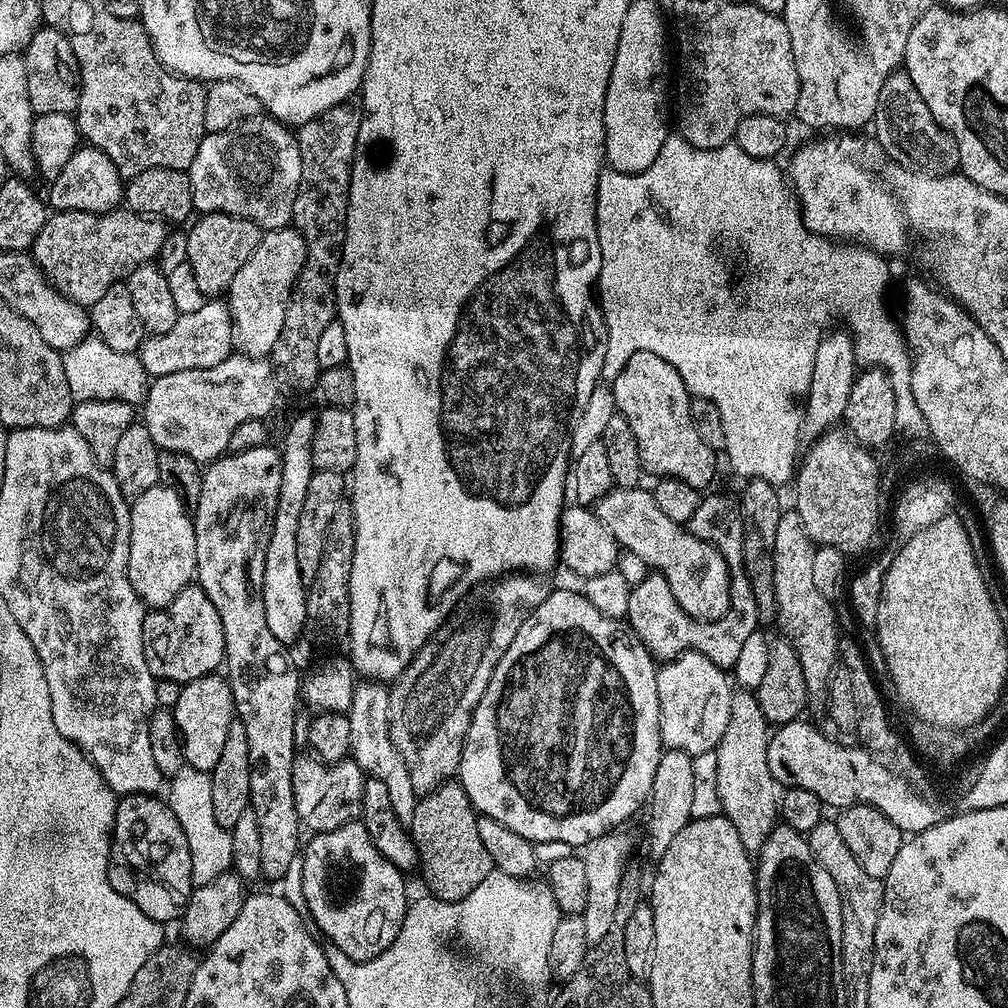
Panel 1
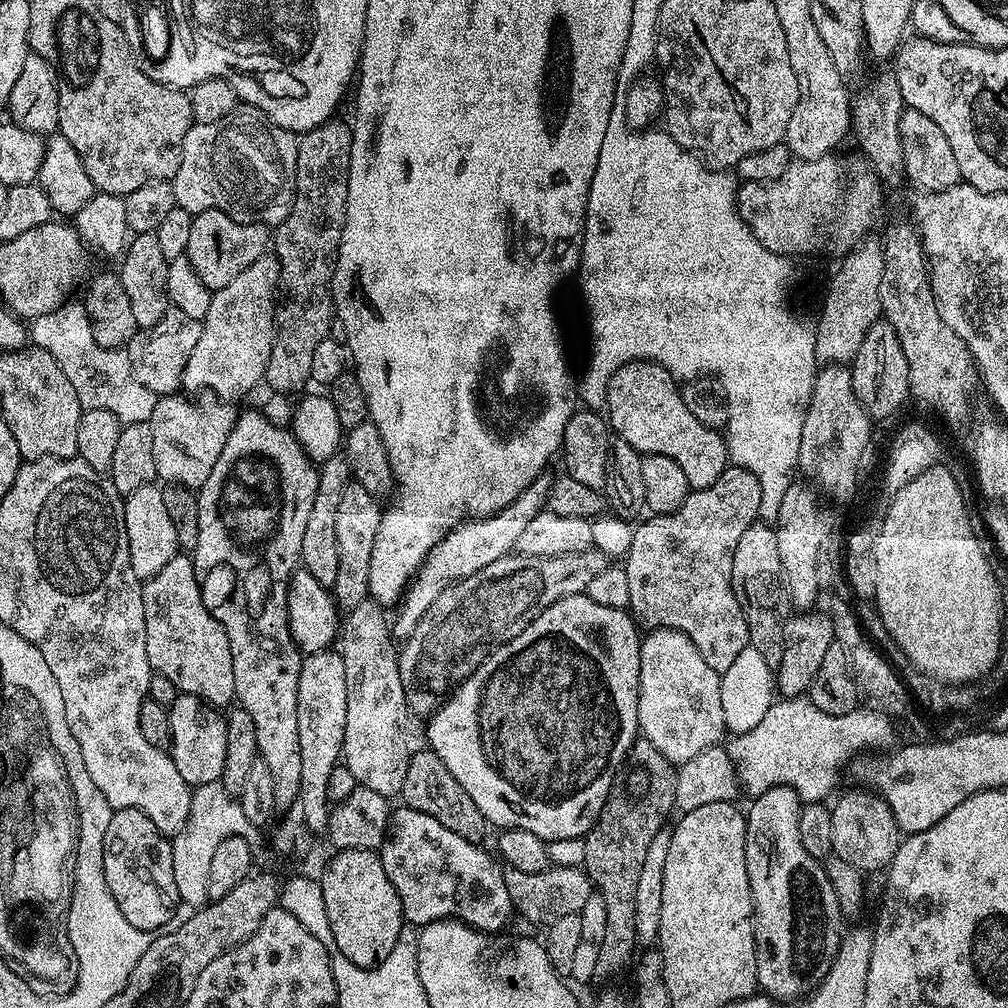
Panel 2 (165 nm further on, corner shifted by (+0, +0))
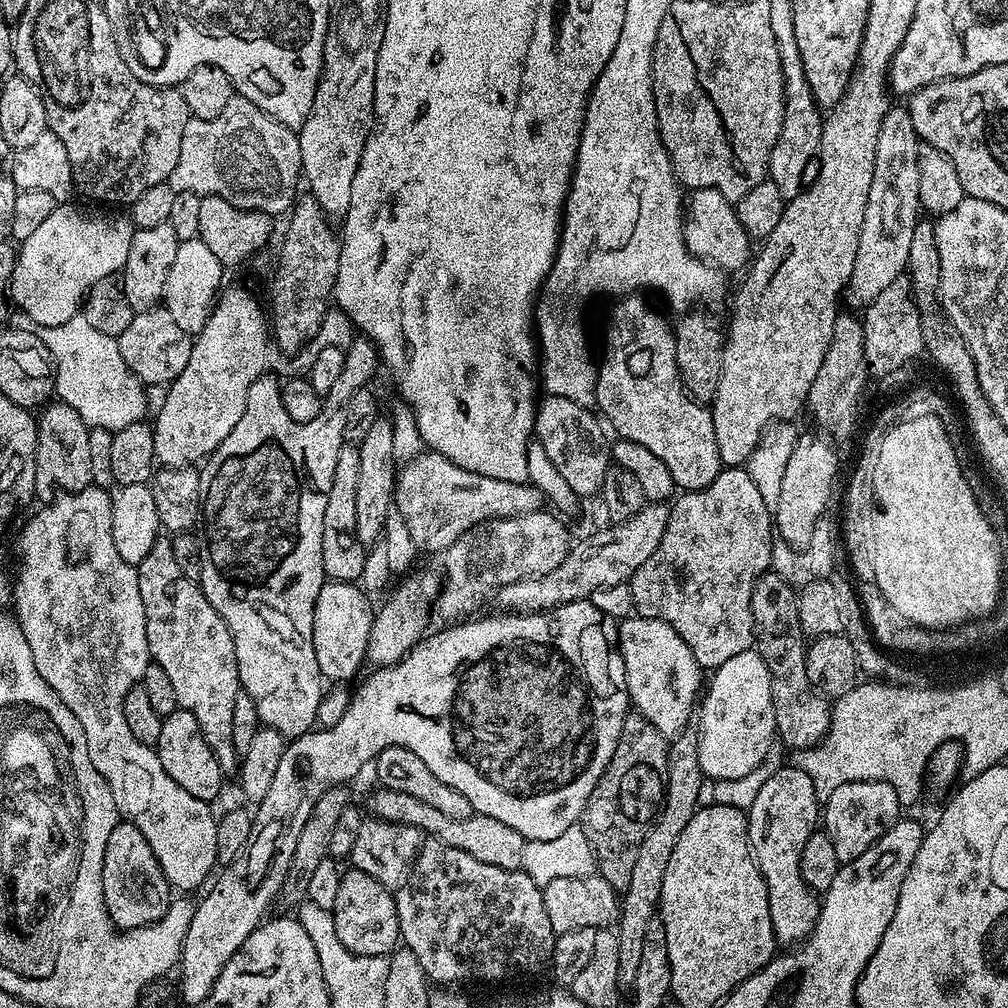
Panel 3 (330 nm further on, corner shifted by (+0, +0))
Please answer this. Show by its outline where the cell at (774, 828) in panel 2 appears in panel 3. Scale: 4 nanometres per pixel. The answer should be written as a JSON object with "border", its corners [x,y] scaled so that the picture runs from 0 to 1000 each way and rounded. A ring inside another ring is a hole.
{"border":[[[777,760],[772,763],[757,777],[752,792],[749,792],[748,798],[741,803],[740,809],[742,812],[742,838],[746,840],[746,850],[749,851],[756,871],[760,875],[764,895],[764,915],[768,919],[771,938],[793,938],[806,928],[815,900],[811,886],[802,881],[800,875],[796,875],[796,863],[794,862],[796,839],[800,839],[800,831],[804,831],[804,827],[811,824],[812,814],[815,810],[815,798],[810,792],[808,776],[804,776],[804,768],[797,766],[793,760],[786,760],[786,762]]]}

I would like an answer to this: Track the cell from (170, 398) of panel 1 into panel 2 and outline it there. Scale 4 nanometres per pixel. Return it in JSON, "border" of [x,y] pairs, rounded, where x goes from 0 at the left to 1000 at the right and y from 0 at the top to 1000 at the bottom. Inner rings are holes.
{"border":[[[172,391],[156,396],[149,418],[153,431],[153,462],[156,473],[160,477],[163,475],[164,481],[196,486],[204,474],[208,474],[208,466],[212,458],[216,458],[220,442],[224,442],[224,435],[234,421],[236,409],[226,399],[189,401],[186,395],[183,391]]]}

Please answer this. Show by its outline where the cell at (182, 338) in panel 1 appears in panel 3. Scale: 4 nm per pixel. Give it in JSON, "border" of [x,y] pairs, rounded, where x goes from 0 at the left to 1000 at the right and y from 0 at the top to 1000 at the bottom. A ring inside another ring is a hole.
{"border":[[[162,304],[134,311],[129,323],[121,327],[117,336],[121,355],[125,355],[125,363],[129,363],[131,370],[144,383],[170,381],[177,375],[177,371],[181,371],[185,359],[188,359],[191,334],[173,320],[169,308]]]}

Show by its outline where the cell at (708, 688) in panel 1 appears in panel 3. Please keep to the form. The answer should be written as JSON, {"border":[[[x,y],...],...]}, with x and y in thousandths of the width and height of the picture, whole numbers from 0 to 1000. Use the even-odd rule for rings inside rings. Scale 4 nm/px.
{"border":[[[628,609],[614,616],[613,623],[615,659],[626,701],[637,707],[641,716],[645,716],[645,720],[652,722],[660,732],[672,730],[688,713],[696,687],[694,658],[688,649],[685,649],[685,641],[677,637],[673,625],[661,617]]]}

